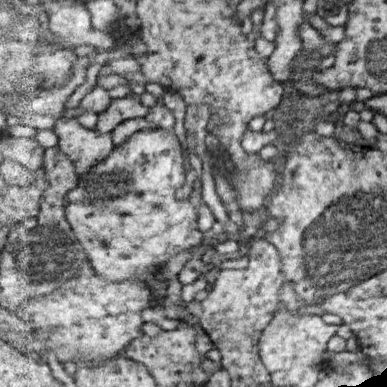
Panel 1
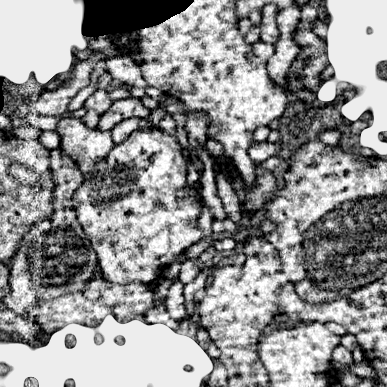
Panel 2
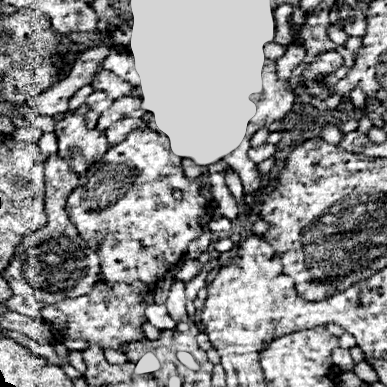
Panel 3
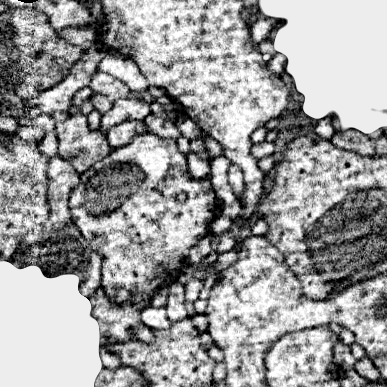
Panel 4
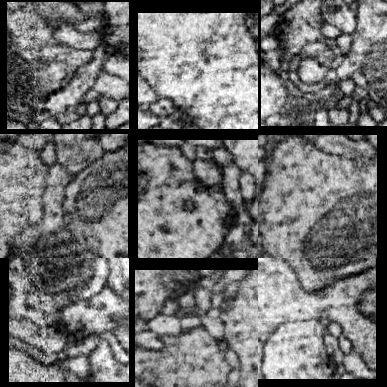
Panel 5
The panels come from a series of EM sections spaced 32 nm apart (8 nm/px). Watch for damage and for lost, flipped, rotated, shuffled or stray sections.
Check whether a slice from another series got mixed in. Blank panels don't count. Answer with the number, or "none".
none

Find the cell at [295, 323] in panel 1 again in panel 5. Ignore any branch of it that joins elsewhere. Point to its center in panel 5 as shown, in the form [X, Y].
[295, 362]

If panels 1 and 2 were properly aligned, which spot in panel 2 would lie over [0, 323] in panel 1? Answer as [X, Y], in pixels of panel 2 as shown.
[3, 324]

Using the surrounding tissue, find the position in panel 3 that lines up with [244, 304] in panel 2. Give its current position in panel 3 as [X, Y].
[242, 308]

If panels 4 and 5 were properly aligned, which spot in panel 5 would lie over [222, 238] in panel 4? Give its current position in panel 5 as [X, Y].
[235, 251]

